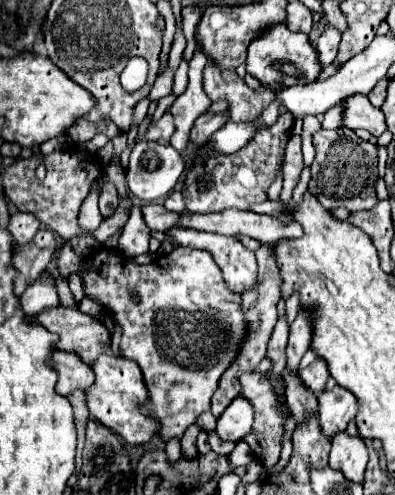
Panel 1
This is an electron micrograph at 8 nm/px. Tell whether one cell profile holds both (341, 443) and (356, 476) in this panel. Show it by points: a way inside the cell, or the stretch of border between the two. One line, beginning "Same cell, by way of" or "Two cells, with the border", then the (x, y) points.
Same cell, by way of (359, 460)

